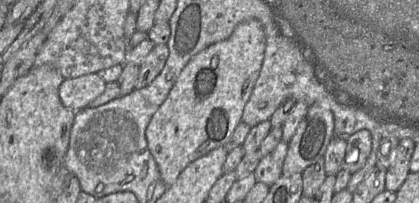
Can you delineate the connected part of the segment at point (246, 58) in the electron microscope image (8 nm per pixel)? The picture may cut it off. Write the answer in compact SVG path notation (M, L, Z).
M255 19L247 20L238 24L235 27L234 31L232 32L232 34L230 35L230 37L228 37L227 39L214 43L205 48L204 50L200 51L198 54L192 57L190 61L187 63L187 65L183 68L174 86L170 90L167 98L161 104L158 110L153 114L145 131L148 149L152 154L154 160L156 161L161 179L166 186L168 187L171 186L188 164L204 156L211 150L220 146L224 146L231 137L231 135L233 134L235 128L238 126L240 122L242 122L241 118L243 114L243 109L251 96L251 93L253 91L253 88L261 71L265 54L265 46L266 46L265 33L261 23Z

